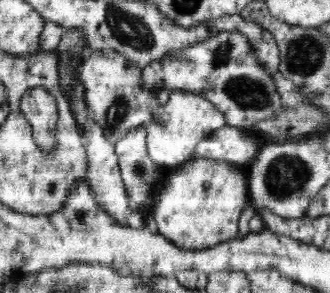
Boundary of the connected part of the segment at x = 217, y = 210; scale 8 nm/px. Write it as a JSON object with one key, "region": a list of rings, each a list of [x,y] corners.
{"region":[[[194,158],[176,169],[171,169],[157,192],[153,206],[153,218],[157,223],[158,234],[177,248],[203,250],[213,248],[222,242],[233,240],[239,235],[238,222],[243,209],[249,205],[247,178],[235,165],[223,160]]]}

